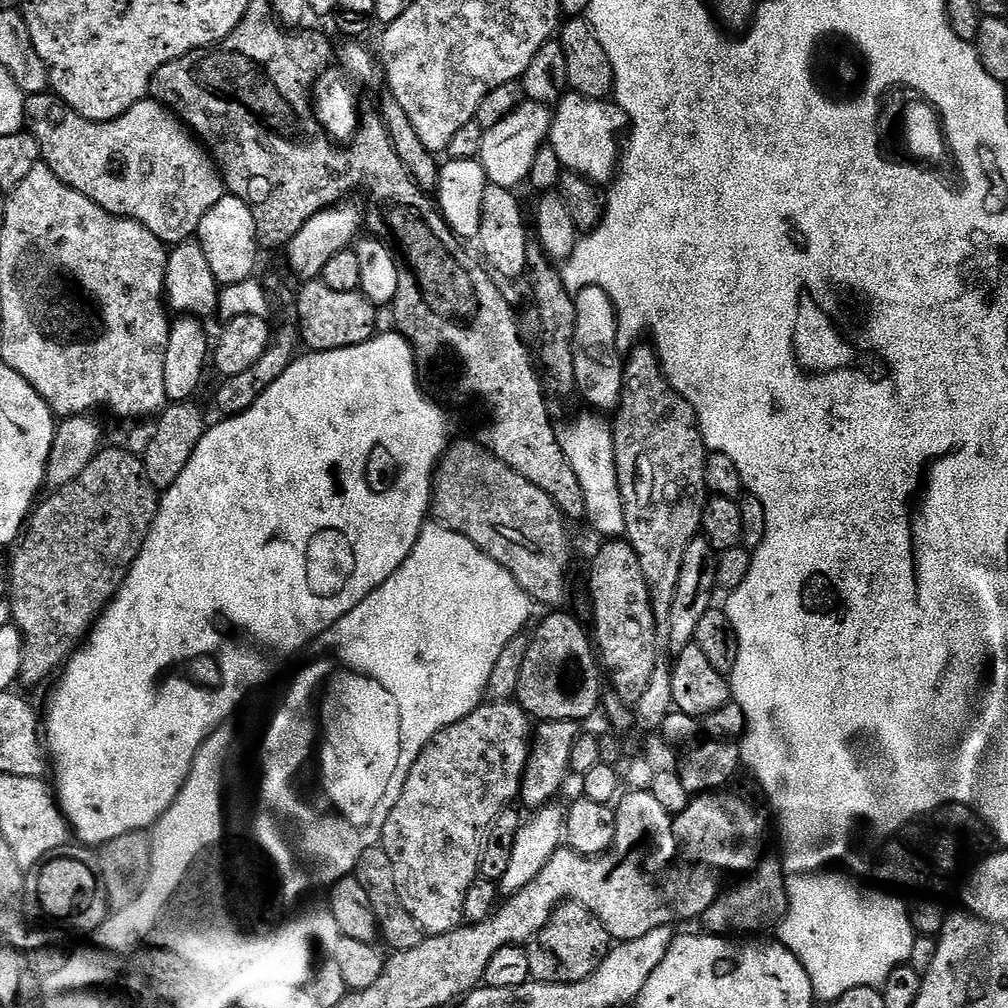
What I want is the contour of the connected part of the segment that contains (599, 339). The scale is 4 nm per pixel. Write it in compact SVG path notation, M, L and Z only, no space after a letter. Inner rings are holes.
M595 284L575 293L576 302L576 382L579 391L588 395L593 409L608 414L620 407L622 382L624 381L625 357L620 356L622 329L616 317L616 307L606 294Z

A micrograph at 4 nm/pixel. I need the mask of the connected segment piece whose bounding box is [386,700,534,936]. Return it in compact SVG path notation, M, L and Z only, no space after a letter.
M492 700L491 702L481 703L480 707L475 708L466 718L454 722L454 726L444 728L433 740L424 748L424 753L414 762L410 770L410 778L402 790L402 798L398 806L394 806L392 816L388 819L386 829L386 851L392 857L392 863L402 881L403 891L412 901L409 902L407 911L416 918L415 923L423 928L428 936L441 936L447 932L453 932L455 928L461 927L465 923L464 912L466 911L466 898L472 885L476 883L482 872L484 862L484 849L488 843L488 837L492 831L496 817L504 813L505 808L509 807L520 795L520 788L524 785L525 775L530 767L532 753L534 751L534 720L529 716L528 711L522 705L512 700Z

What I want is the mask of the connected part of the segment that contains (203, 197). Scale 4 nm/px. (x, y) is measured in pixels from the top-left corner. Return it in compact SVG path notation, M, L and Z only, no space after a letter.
M39 92L36 96L28 96L25 99L24 114L27 131L31 132L34 139L40 144L43 163L47 164L50 170L54 170L54 174L58 174L58 178L62 182L66 182L66 186L78 190L78 194L90 198L98 206L102 206L102 210L106 210L110 214L125 216L128 220L136 220L139 224L151 230L159 240L163 240L165 245L175 246L195 237L200 231L202 218L206 218L208 211L226 195L224 177L220 175L220 169L216 167L211 155L206 151L205 145L185 127L175 112L165 108L159 100L151 98L140 100L133 108L126 110L126 114L122 114L113 120L88 120L55 95L48 92Z

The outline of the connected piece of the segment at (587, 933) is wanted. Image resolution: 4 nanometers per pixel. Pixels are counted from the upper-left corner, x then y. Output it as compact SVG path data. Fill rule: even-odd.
M570 900L553 912L552 923L538 937L539 944L540 953L535 953L532 965L533 977L542 984L577 984L595 974L614 941L604 923L585 904Z

